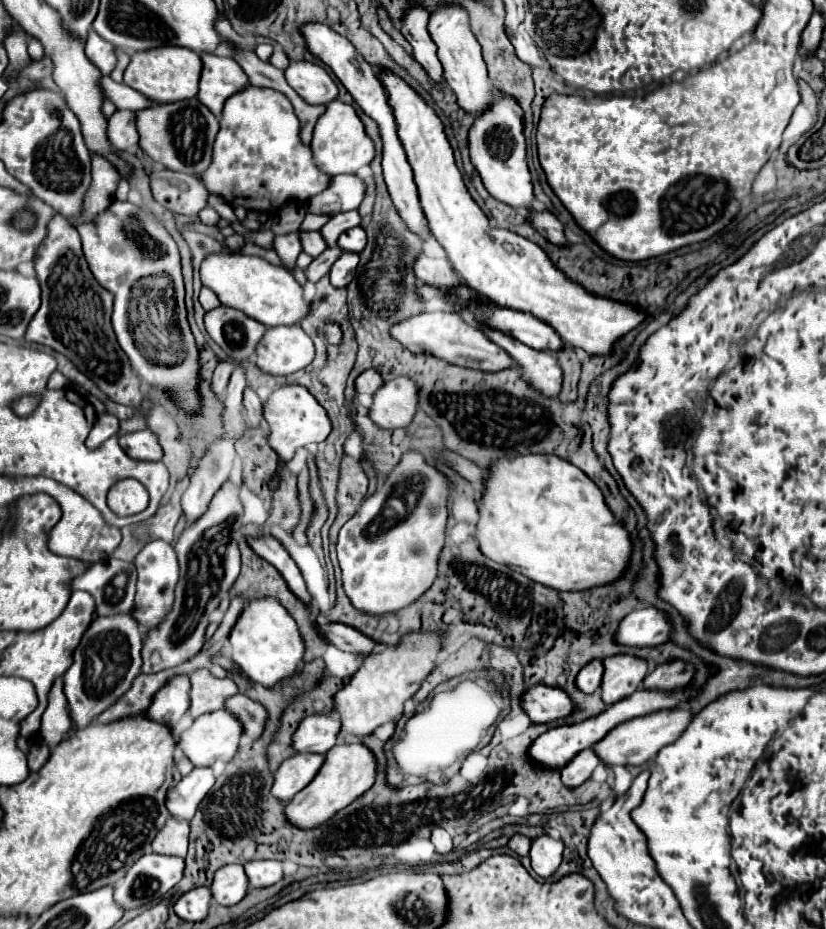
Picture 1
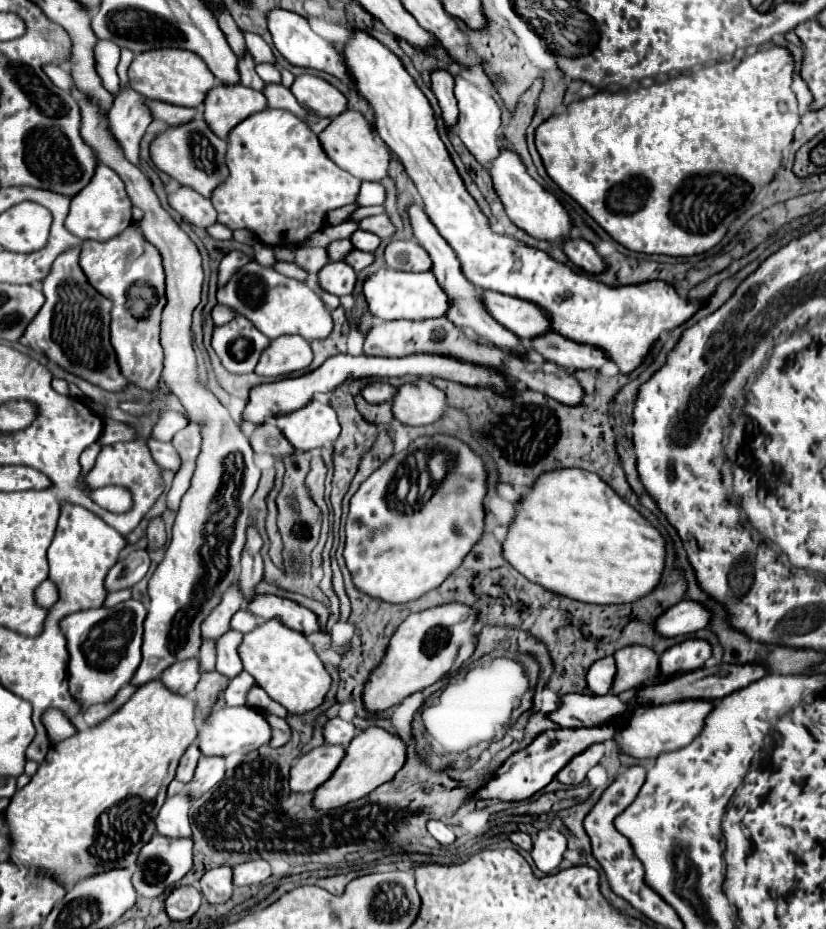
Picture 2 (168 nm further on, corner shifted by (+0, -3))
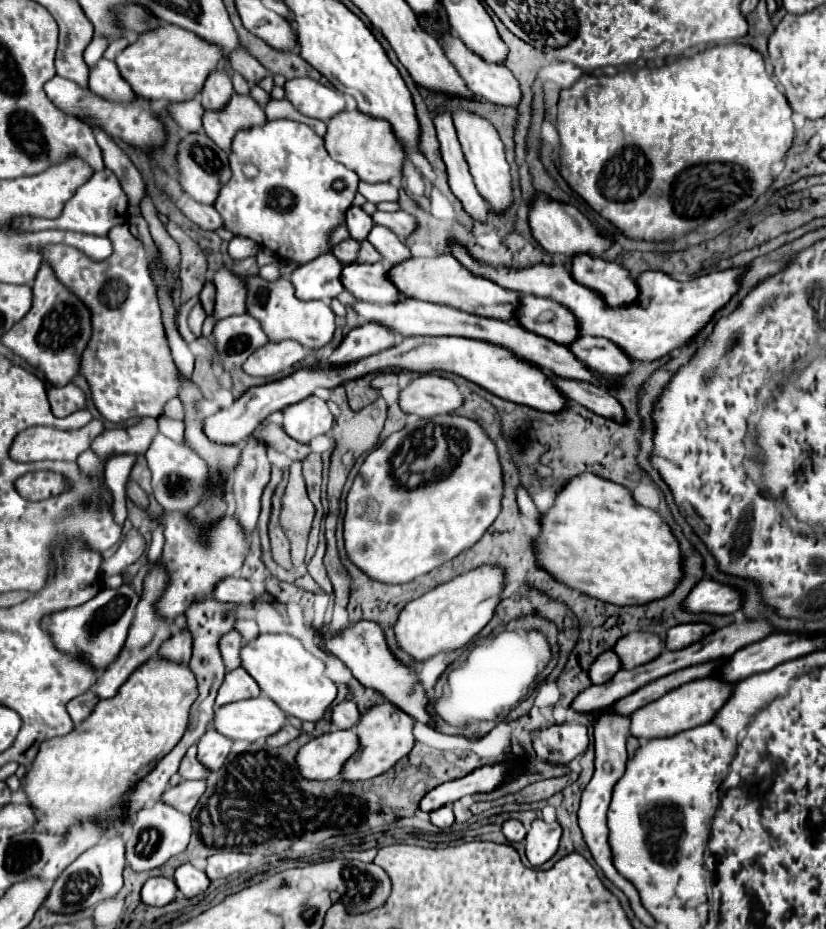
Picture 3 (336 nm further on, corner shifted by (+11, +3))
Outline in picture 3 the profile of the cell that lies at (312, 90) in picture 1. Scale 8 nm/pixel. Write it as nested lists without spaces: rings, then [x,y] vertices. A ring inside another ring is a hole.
[[[294,78],[286,82],[286,98],[298,112],[322,122],[328,122],[346,108],[346,100],[340,92],[334,92],[312,78]]]

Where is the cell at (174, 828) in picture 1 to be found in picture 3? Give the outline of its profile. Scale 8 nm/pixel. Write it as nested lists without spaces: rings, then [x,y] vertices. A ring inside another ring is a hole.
[[[184,780],[178,786],[168,788],[162,794],[162,800],[168,802],[170,806],[174,806],[176,810],[190,814],[196,806],[196,802],[202,798],[202,792],[206,790],[206,782],[204,780]]]

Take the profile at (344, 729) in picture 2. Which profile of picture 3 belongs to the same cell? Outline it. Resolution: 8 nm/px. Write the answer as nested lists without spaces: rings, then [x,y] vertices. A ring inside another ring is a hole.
[[[344,700],[338,706],[334,706],[332,710],[332,724],[334,728],[340,730],[348,730],[352,726],[356,726],[360,720],[360,710],[352,700]]]

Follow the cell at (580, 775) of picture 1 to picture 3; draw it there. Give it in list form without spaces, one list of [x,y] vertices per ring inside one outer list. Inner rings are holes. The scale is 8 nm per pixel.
[[[578,722],[554,724],[538,730],[534,738],[534,750],[538,758],[550,764],[568,762],[580,756],[588,746],[588,728]]]

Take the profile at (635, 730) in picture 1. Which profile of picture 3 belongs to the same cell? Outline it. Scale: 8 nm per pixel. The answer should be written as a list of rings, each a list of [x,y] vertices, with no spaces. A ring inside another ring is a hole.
[[[702,678],[702,680],[692,680],[690,684],[682,684],[674,692],[668,692],[666,696],[642,706],[642,710],[632,714],[632,726],[630,732],[638,740],[648,740],[648,738],[664,738],[664,736],[674,736],[676,732],[702,726],[708,720],[716,716],[716,712],[726,704],[726,700],[732,696],[734,684],[718,684],[718,680]]]

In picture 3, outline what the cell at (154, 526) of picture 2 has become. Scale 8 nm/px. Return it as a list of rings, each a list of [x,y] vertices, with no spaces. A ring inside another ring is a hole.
[[[132,480],[126,482],[126,496],[128,496],[134,504],[138,504],[142,510],[148,508],[148,496],[146,496],[146,492],[144,492],[136,482],[132,482]]]

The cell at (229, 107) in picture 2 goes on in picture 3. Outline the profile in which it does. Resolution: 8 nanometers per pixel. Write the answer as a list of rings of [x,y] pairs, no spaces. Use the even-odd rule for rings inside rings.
[[[234,94],[222,112],[204,114],[204,132],[224,150],[230,152],[230,144],[240,130],[266,124],[268,118],[250,96]]]

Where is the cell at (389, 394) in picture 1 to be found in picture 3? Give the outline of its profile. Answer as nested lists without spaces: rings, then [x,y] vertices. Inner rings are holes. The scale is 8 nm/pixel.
[[[436,372],[414,378],[404,390],[400,390],[400,408],[420,418],[448,414],[464,404],[464,396],[458,386]]]

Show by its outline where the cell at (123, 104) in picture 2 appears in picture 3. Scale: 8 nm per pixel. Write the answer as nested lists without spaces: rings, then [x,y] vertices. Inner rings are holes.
[[[104,58],[98,60],[96,66],[90,68],[88,86],[108,100],[130,102],[134,98],[134,92],[128,86],[128,82],[120,76],[118,66],[110,60],[104,60]]]

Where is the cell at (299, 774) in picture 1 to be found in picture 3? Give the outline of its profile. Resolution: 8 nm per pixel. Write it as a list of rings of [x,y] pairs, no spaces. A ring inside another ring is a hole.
[[[334,730],[310,740],[296,756],[304,778],[328,780],[338,778],[346,760],[358,752],[358,736],[354,730]]]

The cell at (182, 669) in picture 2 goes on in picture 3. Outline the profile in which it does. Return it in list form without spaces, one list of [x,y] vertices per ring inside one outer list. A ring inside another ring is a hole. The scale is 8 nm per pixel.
[[[180,630],[176,634],[172,634],[168,640],[164,640],[164,644],[160,646],[160,656],[172,662],[180,662],[180,664],[188,664],[190,656],[192,656],[192,636],[190,630]]]

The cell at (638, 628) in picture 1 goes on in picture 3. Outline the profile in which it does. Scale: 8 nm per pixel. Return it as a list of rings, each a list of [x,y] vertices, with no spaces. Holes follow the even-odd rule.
[[[704,578],[688,594],[684,608],[688,612],[714,612],[714,614],[734,614],[742,608],[744,596],[734,586],[720,584],[712,578]]]

